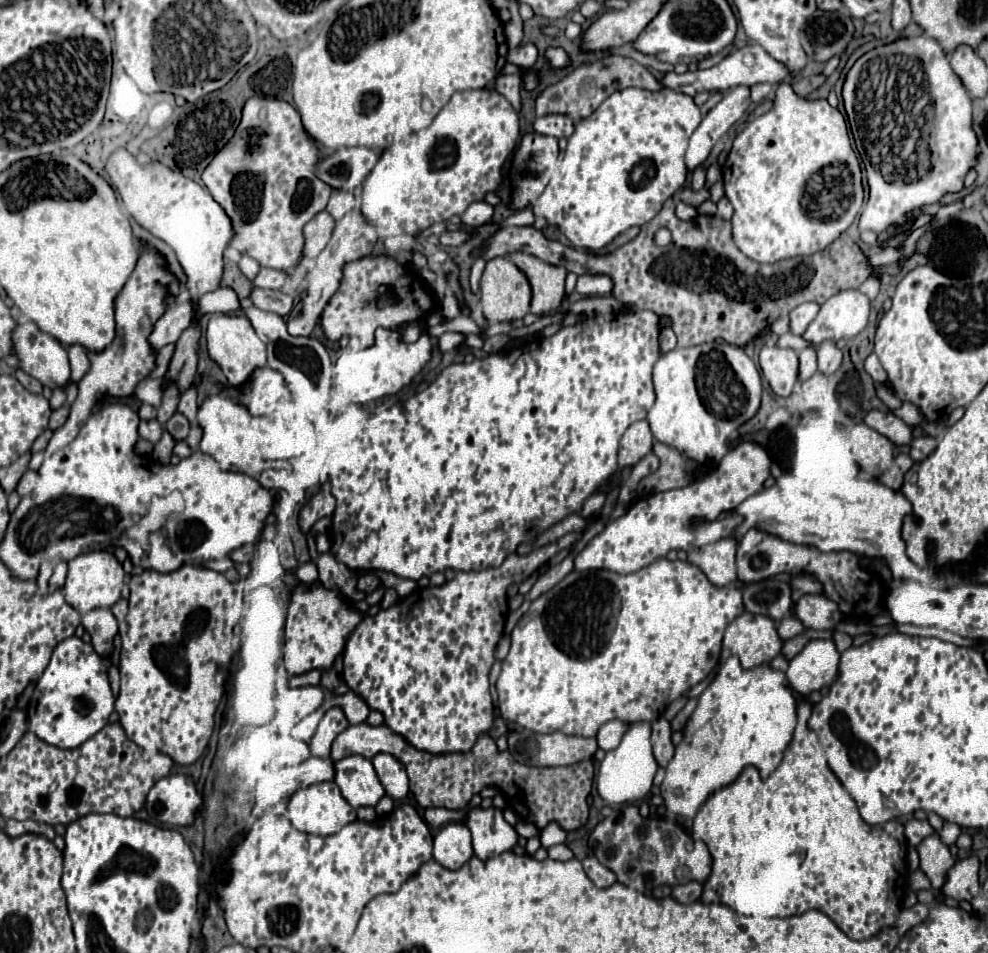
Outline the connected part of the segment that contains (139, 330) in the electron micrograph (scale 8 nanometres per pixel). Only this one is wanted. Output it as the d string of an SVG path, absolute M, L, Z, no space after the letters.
M143 250L141 256L139 256L135 272L131 274L129 282L125 284L125 288L121 290L121 294L115 300L117 338L103 352L99 352L99 354L89 352L91 370L79 382L79 396L71 406L71 414L69 414L67 422L53 432L53 438L49 440L49 448L67 446L77 436L79 428L85 424L93 406L105 394L111 394L111 396L117 396L117 398L131 396L135 386L143 378L147 378L147 374L155 368L155 352L151 352L151 348L147 348L147 336L151 334L155 320L165 312L165 308L163 308L163 288L159 288L159 280L175 280L175 278L165 272L165 260L163 260L161 254L157 254L153 250Z

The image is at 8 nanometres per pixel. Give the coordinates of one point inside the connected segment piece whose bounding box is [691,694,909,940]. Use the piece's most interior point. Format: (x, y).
(796, 842)

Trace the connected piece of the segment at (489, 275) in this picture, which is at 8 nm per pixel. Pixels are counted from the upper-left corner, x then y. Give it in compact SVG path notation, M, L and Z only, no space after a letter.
M489 260L481 276L481 304L489 320L511 322L529 312L531 286L525 274L509 260Z

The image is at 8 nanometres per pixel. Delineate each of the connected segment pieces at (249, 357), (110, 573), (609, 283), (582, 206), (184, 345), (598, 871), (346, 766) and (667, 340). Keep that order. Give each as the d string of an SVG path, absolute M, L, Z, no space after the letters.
M211 314L205 338L211 360L221 366L229 384L243 384L243 380L247 380L247 376L251 376L255 368L267 364L265 344L259 340L255 330L251 328L251 322L243 314Z
M89 552L83 556L77 556L75 560L69 562L69 572L67 580L63 586L63 596L69 606L73 606L79 614L87 614L95 608L111 608L119 598L121 598L121 588L123 588L123 578L125 572L117 558L109 552Z
M585 274L579 276L575 290L581 296L609 296L613 290L613 280L607 274Z
M625 88L625 90L619 90L619 92L613 92L587 120L581 120L573 132L573 136L567 140L567 152L565 152L565 158L559 166L559 170L553 174L551 182L547 184L545 192L539 196L539 206L535 202L533 206L533 212L535 216L543 216L545 220L549 220L551 224L555 224L559 228L559 232L569 240L572 246L577 248L589 248L589 250L599 250L604 248L615 236L619 236L623 230L631 228L631 226L641 226L645 222L649 222L663 206L663 202L667 198L671 198L683 184L685 184L685 178L687 178L687 168L685 168L685 150L687 150L687 142L689 142L689 136L695 132L695 128L699 126L701 122L701 112L699 112L699 106L693 102L691 96L685 96L681 92L675 92L675 90L669 90L669 88L663 88L659 92L647 92L647 90L641 90L641 88Z
M195 320L195 324L189 326L175 344L175 354L169 364L167 382L175 380L175 384L179 384L179 388L181 388L181 392L185 392L191 386L191 382L197 374L199 336L201 336L201 326L199 326L199 320Z
M587 856L587 858L583 860L583 868L585 868L589 880L591 880L597 888L607 888L607 886L611 886L611 884L617 882L615 874L613 874L609 868L605 868L603 864L599 864L599 860L595 860L595 856Z
M353 754L333 762L335 784L339 786L343 798L353 806L375 806L381 796L385 796L379 778L375 776L371 760Z
M663 328L659 340L661 340L661 350L663 352L669 352L669 350L673 350L677 346L677 338L675 338L675 332L671 328Z

